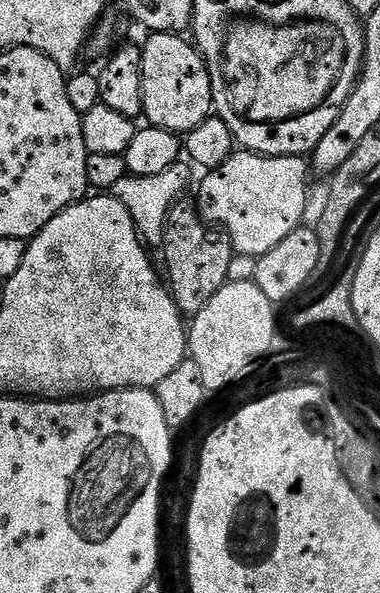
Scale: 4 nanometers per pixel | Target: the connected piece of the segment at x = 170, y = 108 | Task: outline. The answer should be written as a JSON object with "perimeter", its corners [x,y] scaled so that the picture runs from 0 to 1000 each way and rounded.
{"perimeter":[[[392,56],[387,62],[389,66],[374,71],[376,197],[392,212],[413,212],[418,219],[442,219],[466,229],[492,229],[503,219],[521,216],[521,209],[532,209],[532,202],[555,199],[563,192],[558,137],[547,111],[537,106],[524,84],[492,62],[468,57],[405,56]]]}

